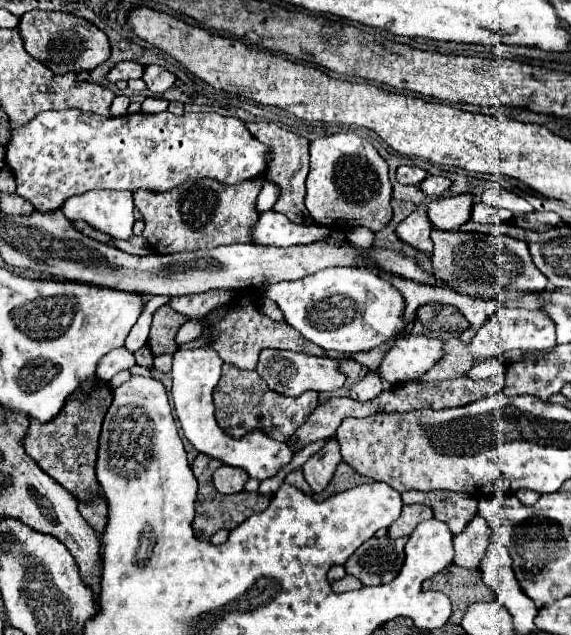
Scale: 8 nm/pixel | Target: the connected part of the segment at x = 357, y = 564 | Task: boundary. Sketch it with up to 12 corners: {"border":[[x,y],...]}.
{"border":[[371,537],[345,563],[363,585],[393,581],[401,539]]}

